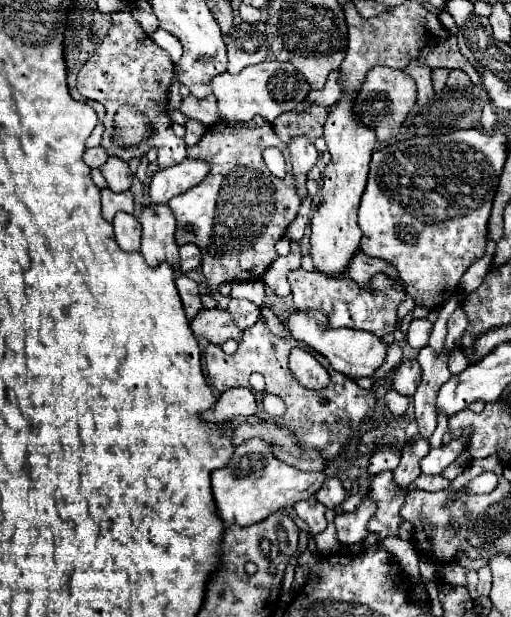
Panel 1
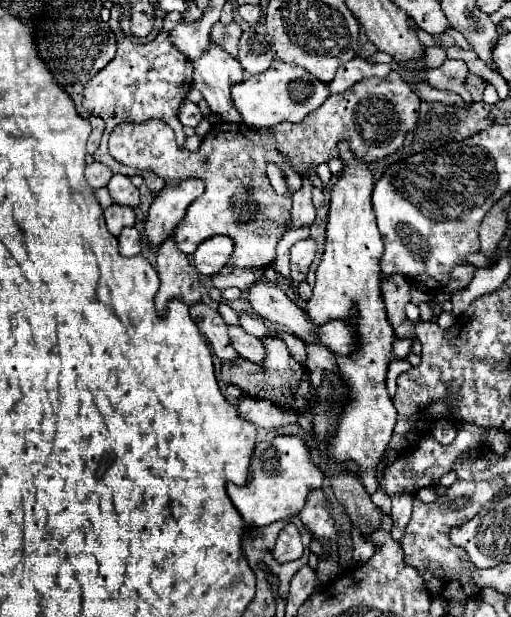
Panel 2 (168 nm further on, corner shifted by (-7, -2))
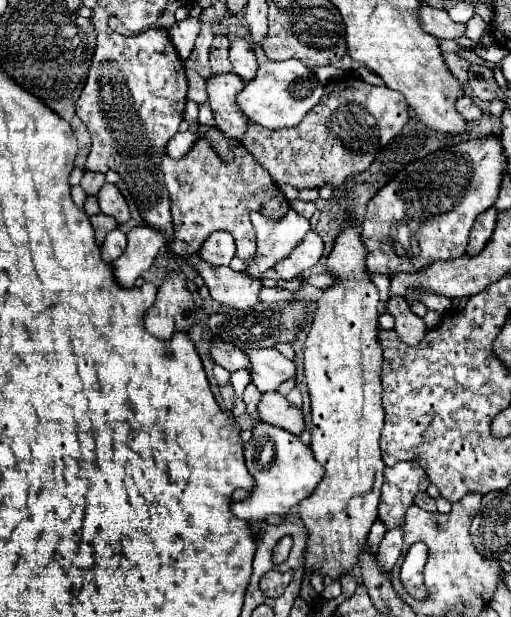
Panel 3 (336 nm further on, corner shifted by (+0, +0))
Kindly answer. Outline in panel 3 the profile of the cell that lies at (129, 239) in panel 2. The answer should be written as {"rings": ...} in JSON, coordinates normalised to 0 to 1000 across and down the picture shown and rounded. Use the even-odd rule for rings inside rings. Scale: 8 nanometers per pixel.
{"rings":[[[229,370],[205,382],[205,392],[198,399],[198,418],[209,428],[217,428],[221,421],[229,421],[245,408],[245,399],[249,399],[249,382]]]}

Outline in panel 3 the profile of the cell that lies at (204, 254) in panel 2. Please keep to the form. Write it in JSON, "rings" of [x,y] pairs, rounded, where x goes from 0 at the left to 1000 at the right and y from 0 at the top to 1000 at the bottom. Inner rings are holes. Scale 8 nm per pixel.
{"rings":[[[417,376],[401,395],[389,405],[389,415],[417,428],[417,431],[440,431],[460,415],[460,386],[448,376]]]}

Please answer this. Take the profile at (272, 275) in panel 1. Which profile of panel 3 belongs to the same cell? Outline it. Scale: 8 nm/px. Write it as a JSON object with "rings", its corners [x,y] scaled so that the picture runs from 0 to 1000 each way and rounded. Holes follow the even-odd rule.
{"rings":[[[605,373],[597,389],[589,389],[562,418],[542,425],[538,438],[550,447],[550,454],[573,454],[593,438],[616,431],[628,415],[632,415],[632,392],[613,373]]]}

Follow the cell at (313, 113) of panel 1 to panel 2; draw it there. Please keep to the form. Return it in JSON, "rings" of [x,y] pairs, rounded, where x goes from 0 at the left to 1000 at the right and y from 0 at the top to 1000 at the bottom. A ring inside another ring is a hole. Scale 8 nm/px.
{"rings":[[[767,113],[751,126],[705,130],[673,152],[646,152],[642,162],[626,175],[618,175],[611,188],[599,188],[587,201],[540,201],[532,214],[540,220],[540,240],[560,250],[579,279],[591,282],[607,269],[622,269],[661,253],[658,237],[665,227],[677,227],[689,246],[716,263],[736,263],[775,246],[791,233],[795,217],[810,207],[818,194],[818,178],[818,152],[779,117]]]}

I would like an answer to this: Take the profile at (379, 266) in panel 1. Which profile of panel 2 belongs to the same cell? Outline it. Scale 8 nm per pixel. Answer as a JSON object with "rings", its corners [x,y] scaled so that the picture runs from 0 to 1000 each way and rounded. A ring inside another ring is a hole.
{"rings":[[[787,444],[748,451],[748,483],[755,493],[759,522],[783,548],[810,548],[810,532],[791,506],[791,496],[802,486],[802,460],[806,457]]]}

